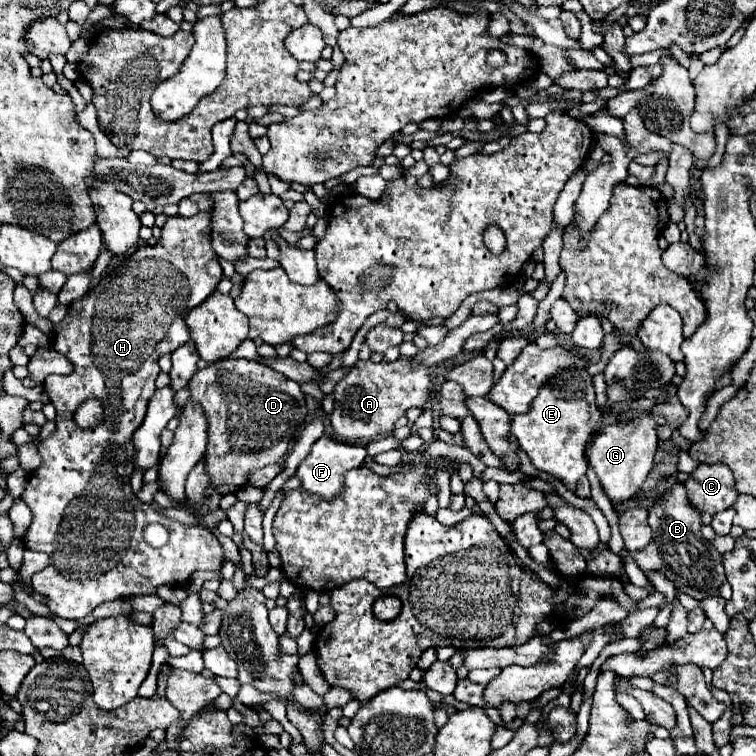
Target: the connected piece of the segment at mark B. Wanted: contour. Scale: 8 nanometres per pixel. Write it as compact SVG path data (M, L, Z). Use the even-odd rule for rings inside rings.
M673 481L673 485L649 509L649 527L655 535L651 543L639 553L631 553L639 569L665 573L679 591L693 599L705 599L719 591L725 581L723 557L701 537L701 513L697 513L697 509L689 509L689 501L685 501L685 487L681 483Z

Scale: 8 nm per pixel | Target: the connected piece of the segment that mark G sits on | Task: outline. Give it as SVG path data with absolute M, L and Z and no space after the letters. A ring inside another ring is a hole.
M649 413L649 417L629 421L629 425L625 425L625 427L619 427L619 425L603 427L593 437L593 441L587 445L587 449L585 449L587 461L593 467L593 471L597 473L607 499L615 507L625 505L627 501L637 497L641 485L645 483L647 475L651 473L653 457L657 451L657 433L655 433L657 425L661 425L661 417L653 417Z

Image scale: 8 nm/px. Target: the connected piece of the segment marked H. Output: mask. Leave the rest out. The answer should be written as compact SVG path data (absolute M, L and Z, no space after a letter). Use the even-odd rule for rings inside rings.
M201 211L193 217L167 217L159 245L139 249L117 269L101 279L81 301L69 307L69 315L55 325L55 349L63 353L73 365L73 375L49 375L43 383L49 401L57 409L57 431L49 439L39 443L43 463L29 475L27 487L21 499L33 511L33 521L23 537L25 549L43 551L51 557L51 563L37 575L31 585L37 593L47 597L47 607L65 619L77 621L91 613L101 601L131 599L141 595L155 595L161 585L185 585L199 569L219 571L225 555L217 537L203 527L185 527L175 521L165 521L151 505L141 503L131 491L129 477L133 473L133 431L143 423L147 403L155 393L155 379L159 375L157 359L165 353L173 353L177 347L189 341L189 327L185 315L201 305L219 285L223 269L219 257L211 247L213 211ZM89 397L97 397L105 407L105 421L91 429L81 429L73 421L75 409ZM149 523L165 523L169 529L169 543L161 549L153 549L143 539L143 529Z

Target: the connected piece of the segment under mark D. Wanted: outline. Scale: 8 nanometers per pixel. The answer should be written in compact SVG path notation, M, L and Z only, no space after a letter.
M249 359L215 361L209 367L199 369L187 387L189 387L191 399L203 407L205 419L209 423L209 431L207 431L209 443L207 443L203 461L205 461L205 471L211 477L209 487L213 489L223 485L245 487L249 483L251 471L263 469L269 463L279 463L289 453L307 417L305 393L301 391L299 383L287 379L281 373L275 373L275 369L265 367L259 361L249 361Z

